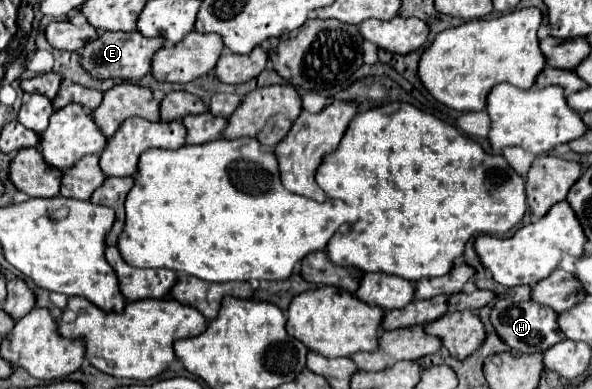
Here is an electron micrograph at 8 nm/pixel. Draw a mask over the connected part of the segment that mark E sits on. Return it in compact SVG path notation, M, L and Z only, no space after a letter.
M102 32L80 50L80 66L98 80L140 80L150 72L150 58L164 46L160 38L144 38L138 32Z

